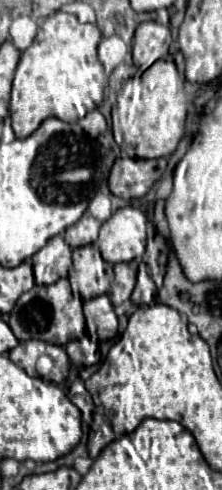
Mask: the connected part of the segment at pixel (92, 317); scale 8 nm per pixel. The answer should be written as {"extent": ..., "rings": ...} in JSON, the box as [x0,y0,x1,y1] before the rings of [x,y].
{"extent":[83,295,117,343],"rings":[[[107,295],[95,297],[95,301],[85,301],[83,311],[87,319],[87,333],[95,343],[117,335],[117,315]]]}

